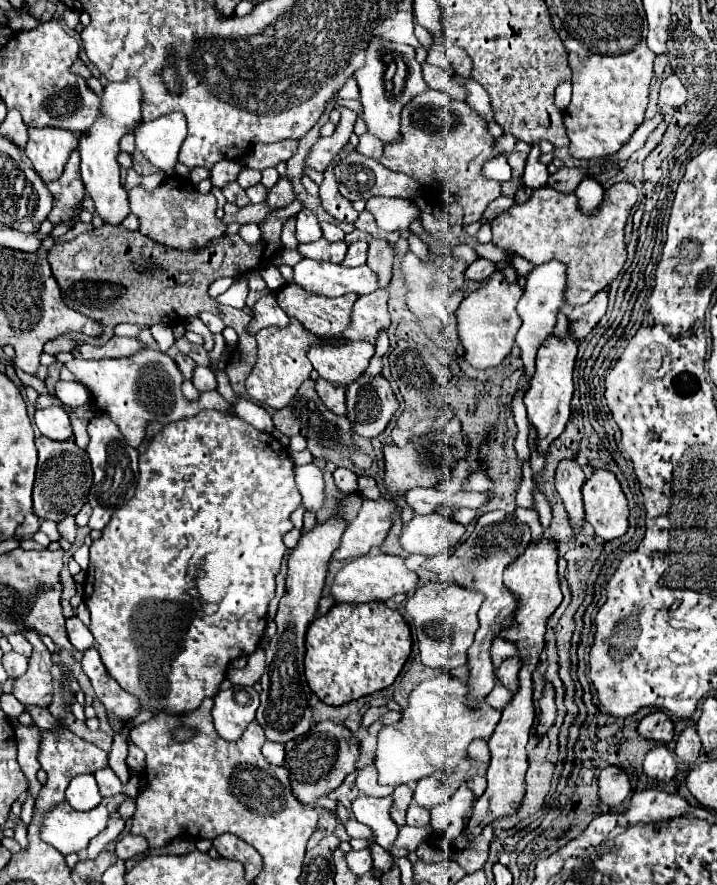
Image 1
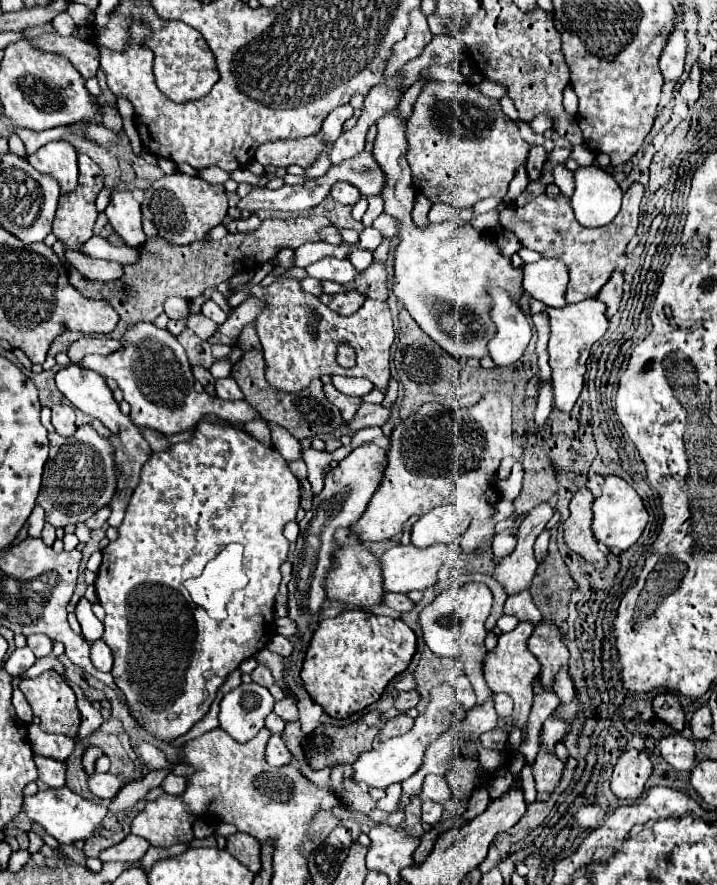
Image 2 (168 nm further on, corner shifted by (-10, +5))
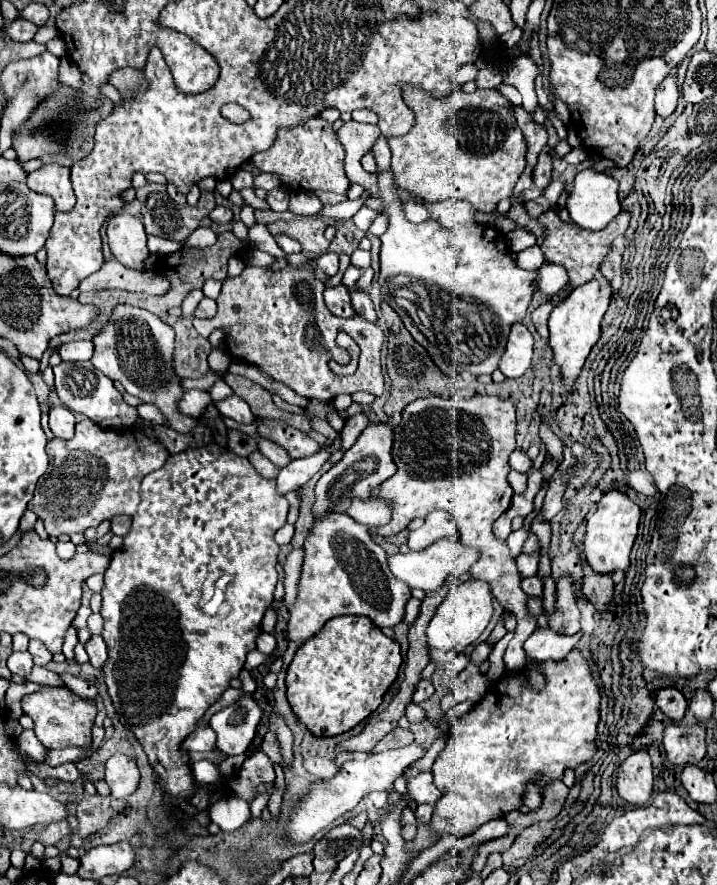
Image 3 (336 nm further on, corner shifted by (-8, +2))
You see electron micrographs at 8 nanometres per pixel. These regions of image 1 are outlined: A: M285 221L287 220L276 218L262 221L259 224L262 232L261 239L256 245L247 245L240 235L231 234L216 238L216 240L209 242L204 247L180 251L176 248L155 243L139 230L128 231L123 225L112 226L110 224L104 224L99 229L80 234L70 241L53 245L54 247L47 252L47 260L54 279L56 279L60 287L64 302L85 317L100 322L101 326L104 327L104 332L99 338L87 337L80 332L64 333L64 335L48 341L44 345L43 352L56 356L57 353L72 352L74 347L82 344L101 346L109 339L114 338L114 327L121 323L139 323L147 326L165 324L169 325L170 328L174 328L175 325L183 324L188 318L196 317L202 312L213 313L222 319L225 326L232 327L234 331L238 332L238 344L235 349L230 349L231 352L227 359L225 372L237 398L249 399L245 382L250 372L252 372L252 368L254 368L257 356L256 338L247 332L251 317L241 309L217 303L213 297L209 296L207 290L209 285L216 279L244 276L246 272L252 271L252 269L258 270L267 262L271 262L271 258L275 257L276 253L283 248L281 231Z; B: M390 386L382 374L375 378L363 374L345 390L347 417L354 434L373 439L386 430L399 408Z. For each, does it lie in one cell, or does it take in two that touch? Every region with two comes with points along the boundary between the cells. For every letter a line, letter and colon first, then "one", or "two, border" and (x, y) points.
A: one
B: one

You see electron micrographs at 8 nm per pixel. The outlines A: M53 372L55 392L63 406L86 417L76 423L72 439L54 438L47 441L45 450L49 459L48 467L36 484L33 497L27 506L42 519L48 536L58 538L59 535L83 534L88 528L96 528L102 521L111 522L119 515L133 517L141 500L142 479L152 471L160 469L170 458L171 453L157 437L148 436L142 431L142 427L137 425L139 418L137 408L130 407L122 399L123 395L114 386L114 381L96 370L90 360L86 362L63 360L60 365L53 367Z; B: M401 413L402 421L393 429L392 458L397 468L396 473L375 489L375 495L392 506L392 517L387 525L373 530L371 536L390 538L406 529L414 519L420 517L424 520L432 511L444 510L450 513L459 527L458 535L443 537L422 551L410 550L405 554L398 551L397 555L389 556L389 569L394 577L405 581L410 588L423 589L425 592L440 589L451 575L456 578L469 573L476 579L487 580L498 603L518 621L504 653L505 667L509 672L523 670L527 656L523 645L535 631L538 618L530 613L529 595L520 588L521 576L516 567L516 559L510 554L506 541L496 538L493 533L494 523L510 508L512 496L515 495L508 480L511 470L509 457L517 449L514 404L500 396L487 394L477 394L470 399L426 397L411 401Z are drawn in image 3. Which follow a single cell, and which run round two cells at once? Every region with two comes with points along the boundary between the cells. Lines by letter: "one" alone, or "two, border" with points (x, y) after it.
A: two, border (86, 418), (93, 420), (103, 428), (118, 429), (136, 424)
B: two, border (458, 535), (466, 544), (479, 548), (480, 554), (478, 559), (468, 572)

